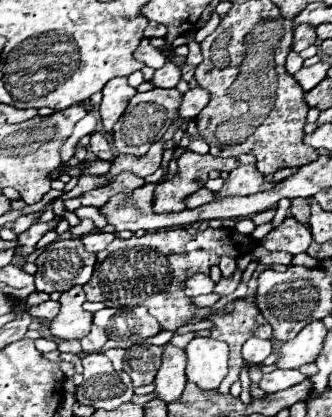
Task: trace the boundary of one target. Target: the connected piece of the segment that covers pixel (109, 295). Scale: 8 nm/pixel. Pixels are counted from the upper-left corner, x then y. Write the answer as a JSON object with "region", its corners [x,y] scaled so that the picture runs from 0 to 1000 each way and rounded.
{"region":[[[500,549],[470,559],[440,559],[428,568],[392,568],[392,573],[343,573],[313,602],[289,607],[295,635],[283,640],[283,664],[253,683],[253,703],[265,722],[301,722],[319,736],[416,736],[434,731],[452,741],[452,755],[476,765],[488,789],[530,794],[536,784],[560,779],[584,751],[602,741],[584,731],[584,722],[554,703],[560,674],[590,655],[633,655],[633,640],[657,631],[669,612],[723,616],[735,597],[759,597],[759,578],[741,564],[723,564],[711,549],[620,549],[596,559],[572,559],[560,549]]]}

